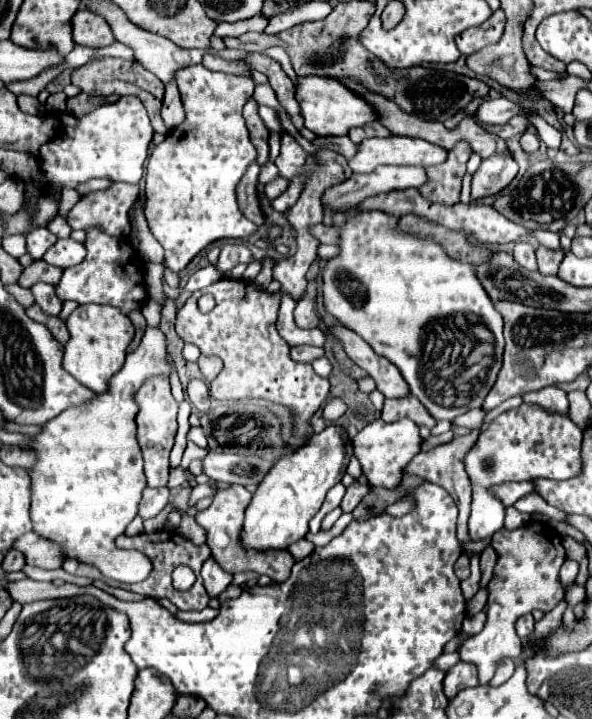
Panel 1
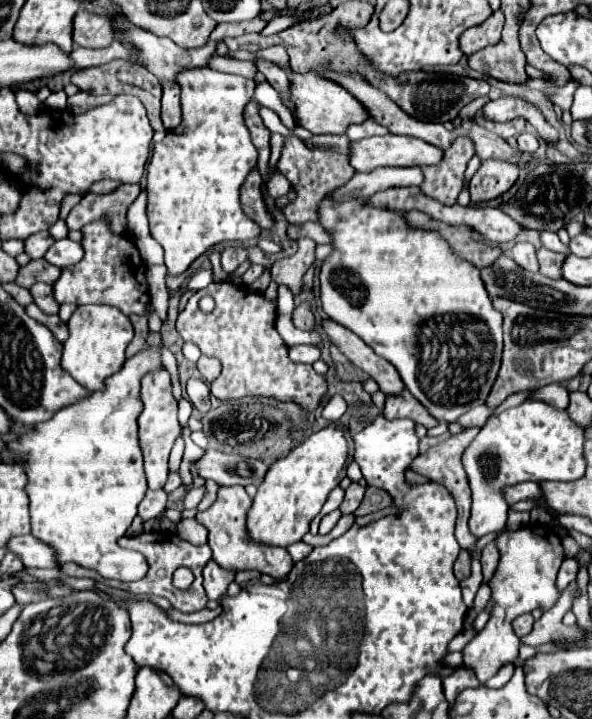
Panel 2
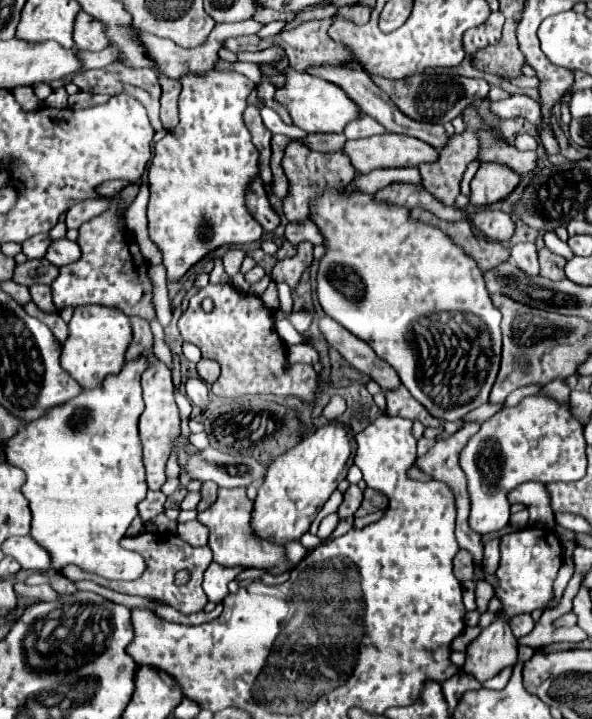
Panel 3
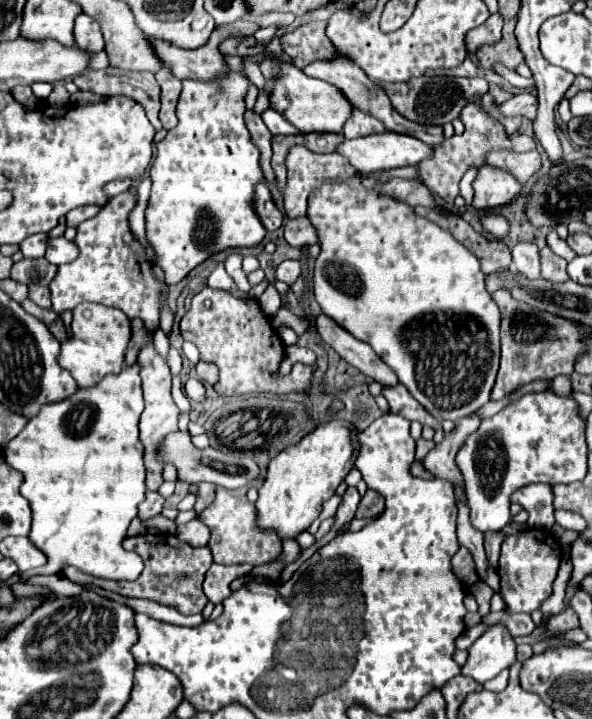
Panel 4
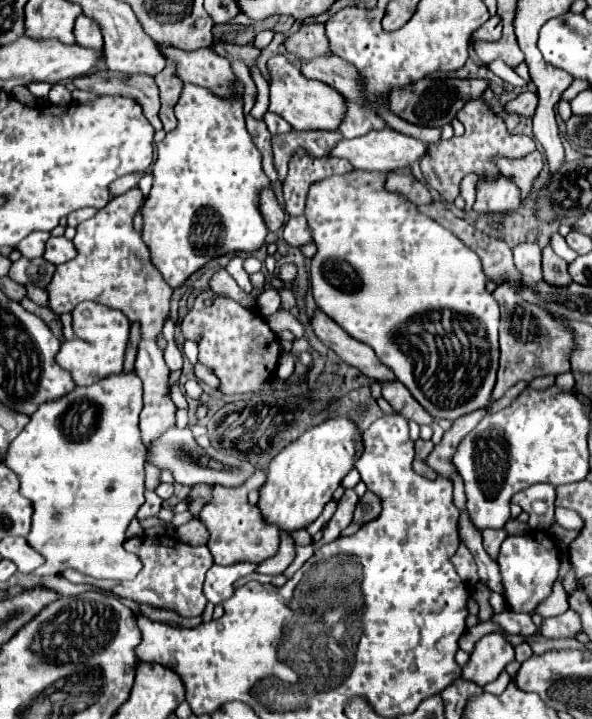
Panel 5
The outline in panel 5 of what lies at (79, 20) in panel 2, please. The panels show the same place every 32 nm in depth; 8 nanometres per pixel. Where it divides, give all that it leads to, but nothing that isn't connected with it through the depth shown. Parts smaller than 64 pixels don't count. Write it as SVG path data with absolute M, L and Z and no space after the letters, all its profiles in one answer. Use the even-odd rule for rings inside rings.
M80 14L76 18L76 26L74 26L74 36L76 36L76 44L78 46L84 46L84 48L92 48L92 50L102 50L104 48L104 40L102 40L102 32L100 32L100 26Z

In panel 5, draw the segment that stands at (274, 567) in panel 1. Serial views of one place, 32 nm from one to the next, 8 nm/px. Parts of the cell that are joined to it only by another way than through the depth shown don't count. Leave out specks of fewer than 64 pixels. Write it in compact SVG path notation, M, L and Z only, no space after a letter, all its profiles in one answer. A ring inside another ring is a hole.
M258 470L252 478L248 478L242 486L238 488L224 488L224 486L214 486L214 496L212 502L202 508L198 518L206 524L210 538L208 538L208 548L214 556L216 564L236 564L236 562L252 562L252 564L262 564L264 560L272 558L278 554L280 548L280 532L276 526L266 526L260 522L260 510L248 502L248 492L258 490L266 480L266 474Z

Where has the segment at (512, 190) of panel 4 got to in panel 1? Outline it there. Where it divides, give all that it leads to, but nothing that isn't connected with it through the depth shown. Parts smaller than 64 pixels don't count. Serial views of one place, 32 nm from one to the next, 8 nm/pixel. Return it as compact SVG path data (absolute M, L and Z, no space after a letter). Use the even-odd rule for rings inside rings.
M496 152L482 160L472 176L472 200L492 196L512 182L518 174L518 162L512 152Z

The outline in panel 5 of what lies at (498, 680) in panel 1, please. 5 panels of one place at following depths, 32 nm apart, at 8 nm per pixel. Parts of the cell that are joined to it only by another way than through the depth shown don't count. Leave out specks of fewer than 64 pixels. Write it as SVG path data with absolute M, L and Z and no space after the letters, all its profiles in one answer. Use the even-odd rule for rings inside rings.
M504 670L496 680L492 680L490 684L486 684L484 690L486 690L486 692L492 692L492 694L500 694L500 692L504 692L504 688L508 686L508 682L510 682L510 676L508 676L508 672Z

